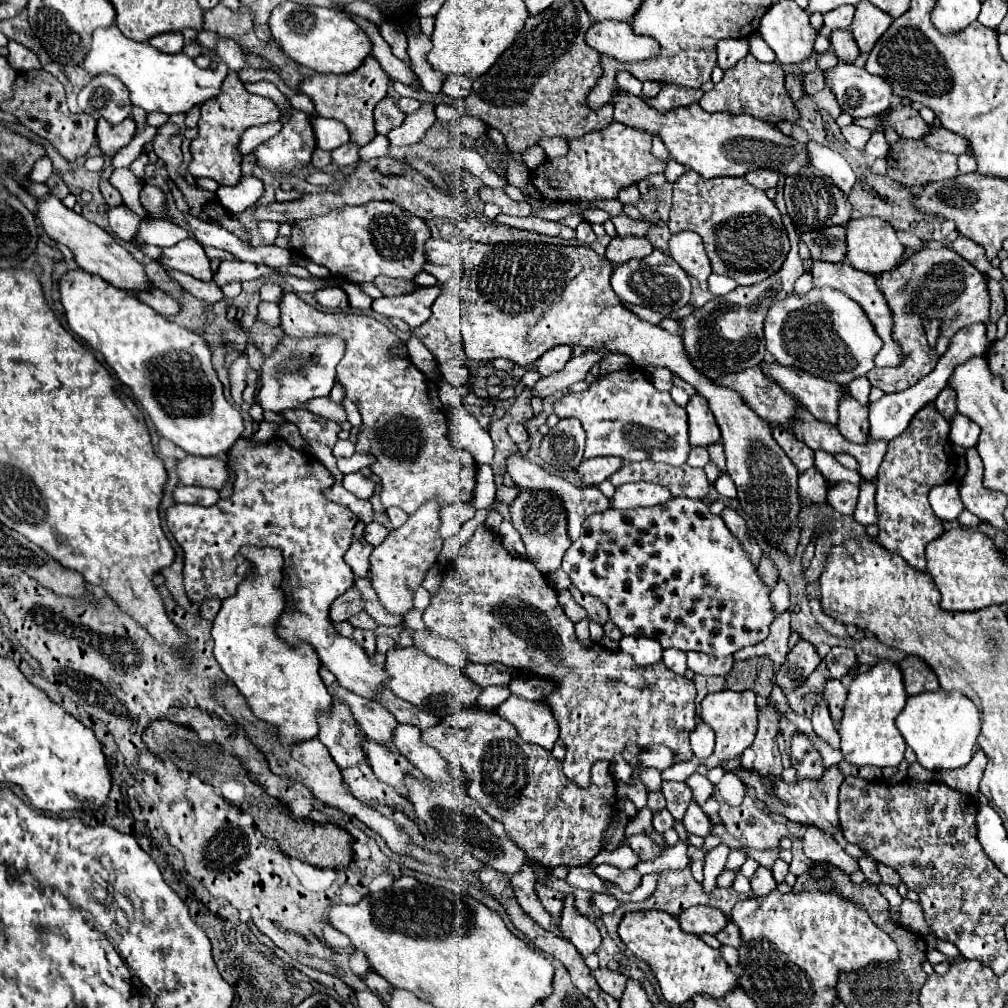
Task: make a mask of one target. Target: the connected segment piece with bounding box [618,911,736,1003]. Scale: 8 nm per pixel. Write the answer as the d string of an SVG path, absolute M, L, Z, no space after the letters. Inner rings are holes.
M634 911L634 913L626 913L620 921L618 927L618 935L622 939L622 943L642 961L646 961L650 965L650 969L654 971L658 985L662 989L662 995L668 1003L684 1003L688 999L692 999L692 995L696 993L708 993L710 997L722 997L724 993L732 991L736 987L736 975L730 971L730 967L726 965L726 961L722 959L718 949L708 947L698 935L688 935L680 929L678 921L664 913L664 911Z

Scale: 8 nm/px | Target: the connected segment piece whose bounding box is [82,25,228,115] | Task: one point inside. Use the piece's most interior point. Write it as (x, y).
(170, 84)

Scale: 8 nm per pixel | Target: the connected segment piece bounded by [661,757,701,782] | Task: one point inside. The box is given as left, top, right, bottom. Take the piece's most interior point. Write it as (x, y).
(681, 771)

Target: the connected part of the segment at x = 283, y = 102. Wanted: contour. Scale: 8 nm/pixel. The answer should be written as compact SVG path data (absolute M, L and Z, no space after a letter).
M248 83L246 89L250 93L256 93L256 95L262 95L262 97L270 97L274 99L282 109L288 109L288 99L284 97L284 93L280 93L280 89L274 85L274 83Z

